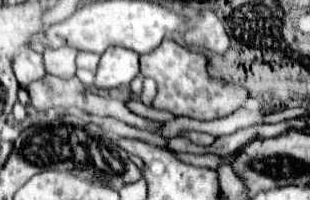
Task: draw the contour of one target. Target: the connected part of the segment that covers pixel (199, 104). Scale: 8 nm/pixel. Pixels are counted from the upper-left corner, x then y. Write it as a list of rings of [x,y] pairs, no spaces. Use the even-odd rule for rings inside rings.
[[[163,40],[161,46],[157,46],[153,52],[141,54],[141,74],[151,76],[157,82],[157,96],[153,100],[153,106],[175,116],[189,116],[197,120],[223,118],[243,106],[247,92],[221,80],[211,80],[207,76],[205,64],[207,60],[201,54],[189,52],[173,40]]]

